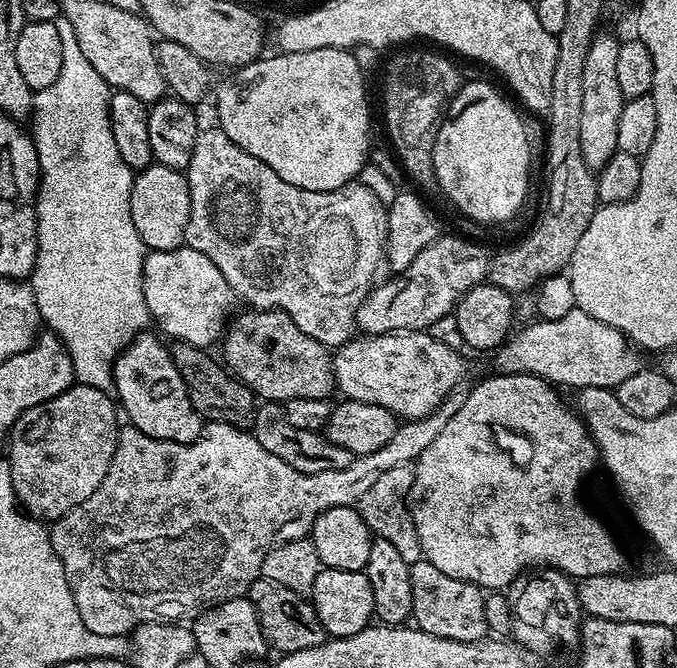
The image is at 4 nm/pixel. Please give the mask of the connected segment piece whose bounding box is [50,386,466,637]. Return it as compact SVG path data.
M457 386L442 403L430 414L420 420L406 420L397 427L394 438L382 446L382 450L374 450L374 454L357 456L346 466L346 470L326 470L318 474L306 474L290 466L282 458L270 454L262 447L262 442L252 435L251 431L235 428L222 422L205 423L200 431L200 437L193 444L179 444L178 442L166 442L162 438L150 438L150 434L142 434L142 430L131 426L124 426L117 431L116 449L114 458L110 462L110 470L106 470L106 478L102 478L102 486L86 498L79 506L74 506L62 518L58 518L50 528L52 533L52 545L54 554L62 562L62 570L66 570L66 582L70 582L70 590L74 594L74 606L78 606L78 614L82 614L82 622L86 622L86 630L94 630L94 634L106 634L107 636L127 637L136 631L140 624L155 624L157 622L184 622L189 618L195 618L207 608L213 608L216 604L226 602L230 598L247 596L248 588L255 580L261 579L260 571L266 554L274 545L285 544L291 540L305 539L311 533L314 522L326 510L346 506L347 508L359 505L362 494L370 490L371 484L386 470L391 470L399 464L411 464L420 459L420 455L446 430L446 422L458 414L462 406L466 392L463 387Z

